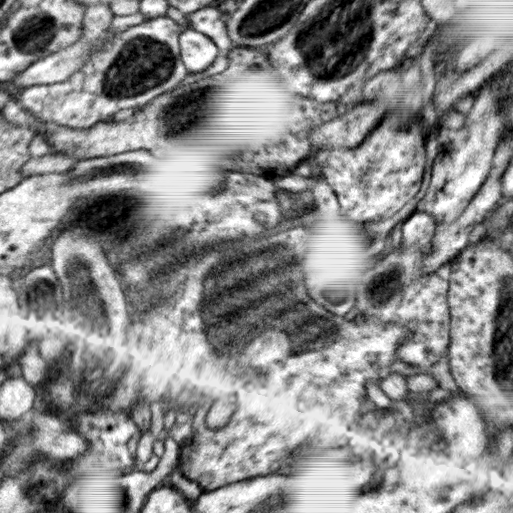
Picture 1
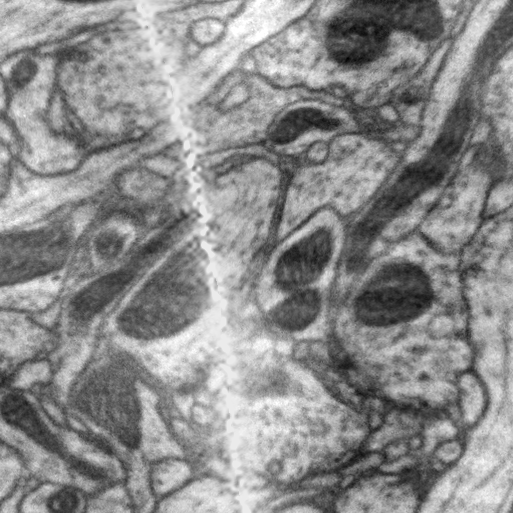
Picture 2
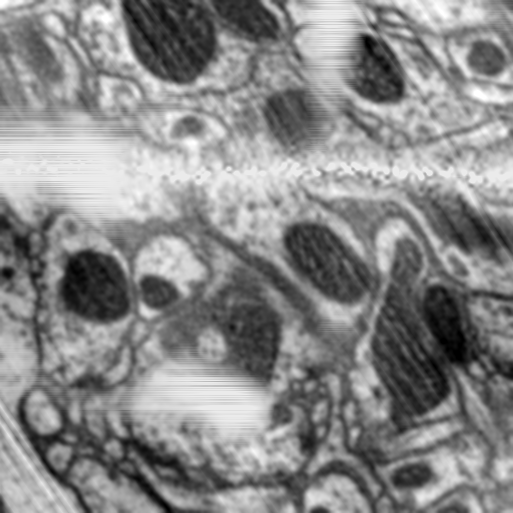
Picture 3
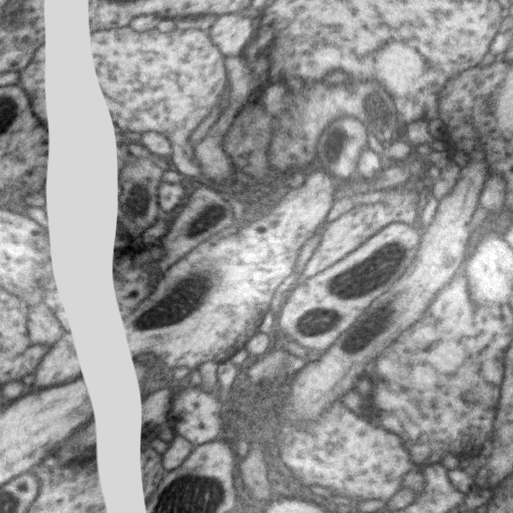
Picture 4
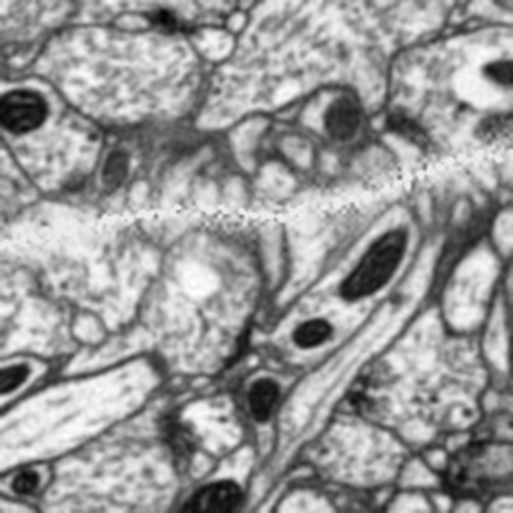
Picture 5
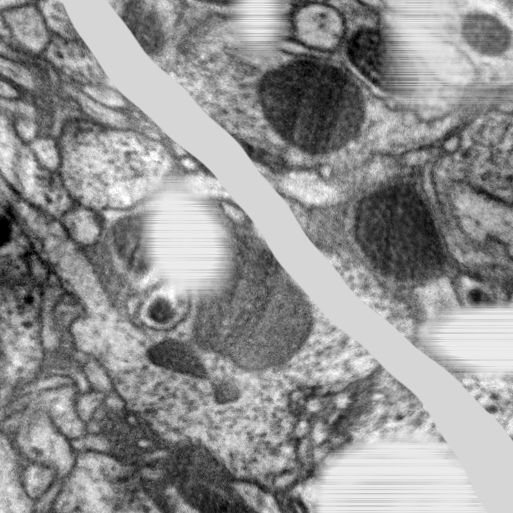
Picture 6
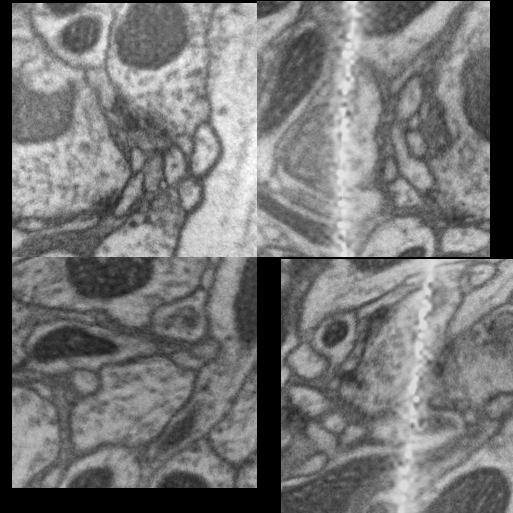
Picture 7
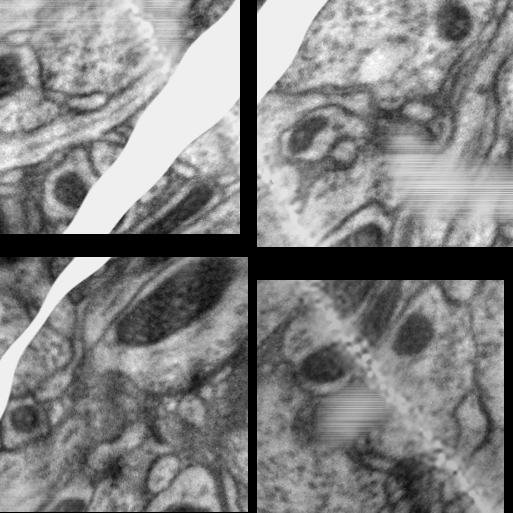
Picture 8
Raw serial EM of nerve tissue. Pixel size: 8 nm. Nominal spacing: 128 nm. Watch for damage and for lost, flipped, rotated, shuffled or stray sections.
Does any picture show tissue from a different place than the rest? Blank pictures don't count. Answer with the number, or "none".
none

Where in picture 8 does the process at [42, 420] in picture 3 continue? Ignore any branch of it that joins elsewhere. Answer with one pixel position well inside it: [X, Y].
[475, 425]

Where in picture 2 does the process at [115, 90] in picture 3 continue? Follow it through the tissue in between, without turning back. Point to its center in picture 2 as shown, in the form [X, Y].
[411, 97]

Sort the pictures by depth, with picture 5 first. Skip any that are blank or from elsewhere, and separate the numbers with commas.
5, 4, 8, 2, 7, 3, 1, 6

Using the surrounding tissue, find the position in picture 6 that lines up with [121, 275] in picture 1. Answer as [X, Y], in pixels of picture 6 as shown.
[399, 288]

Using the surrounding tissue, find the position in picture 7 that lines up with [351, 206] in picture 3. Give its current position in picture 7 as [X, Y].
[430, 459]

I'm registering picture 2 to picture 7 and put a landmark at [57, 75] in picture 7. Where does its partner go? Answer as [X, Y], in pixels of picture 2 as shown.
[285, 341]

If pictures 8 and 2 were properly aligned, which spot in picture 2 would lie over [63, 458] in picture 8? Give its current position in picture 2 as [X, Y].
[55, 443]

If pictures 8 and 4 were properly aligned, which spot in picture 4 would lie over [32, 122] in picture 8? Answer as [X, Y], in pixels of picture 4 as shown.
[15, 162]

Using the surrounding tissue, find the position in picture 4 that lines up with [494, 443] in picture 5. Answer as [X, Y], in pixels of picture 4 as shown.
[509, 465]

